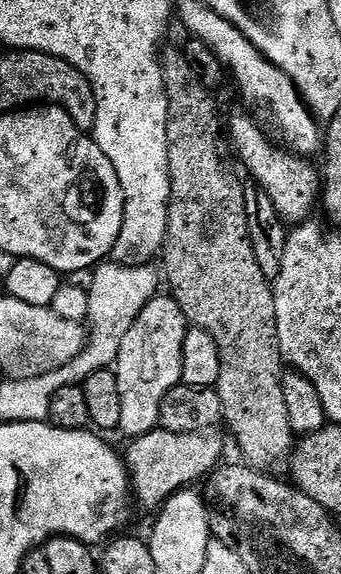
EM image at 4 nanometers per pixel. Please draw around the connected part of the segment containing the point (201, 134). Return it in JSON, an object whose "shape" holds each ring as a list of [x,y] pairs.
{"shape":[[[170,46],[162,49],[159,57],[159,65],[163,67],[163,81],[165,82],[165,94],[167,95],[167,149],[169,150],[169,178],[171,179],[171,201],[167,211],[167,239],[163,241],[161,257],[163,256],[163,272],[171,283],[170,295],[179,303],[185,314],[188,325],[192,328],[205,330],[213,342],[217,342],[217,354],[221,354],[221,378],[217,385],[217,391],[223,407],[223,418],[226,427],[231,427],[235,440],[239,443],[239,452],[244,461],[250,467],[259,472],[274,473],[274,468],[279,468],[288,463],[293,451],[293,433],[289,426],[289,413],[285,406],[285,393],[281,391],[281,382],[285,371],[285,361],[281,354],[279,335],[277,334],[277,310],[275,309],[275,289],[272,281],[265,274],[261,274],[261,266],[257,266],[257,254],[253,254],[253,246],[249,238],[249,222],[245,214],[245,190],[243,180],[235,177],[229,169],[223,165],[223,156],[219,153],[219,108],[215,105],[212,89],[201,86],[201,78],[193,74],[193,66],[189,66],[186,51]]]}

